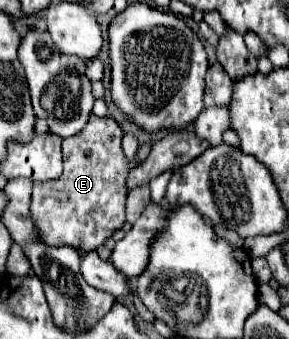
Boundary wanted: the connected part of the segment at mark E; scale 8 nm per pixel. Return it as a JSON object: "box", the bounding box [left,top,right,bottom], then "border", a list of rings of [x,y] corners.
{"box":[32,115,152,251],"border":[[[90,115],[86,127],[74,135],[62,141],[62,155],[64,155],[64,173],[50,181],[50,183],[34,183],[32,191],[32,219],[36,227],[40,229],[40,237],[48,245],[70,245],[78,251],[94,251],[98,249],[108,237],[112,237],[118,229],[122,229],[126,221],[124,205],[126,205],[126,177],[132,167],[142,163],[152,145],[140,143],[136,157],[130,161],[122,153],[122,129],[114,119],[102,119],[96,115]]]}

